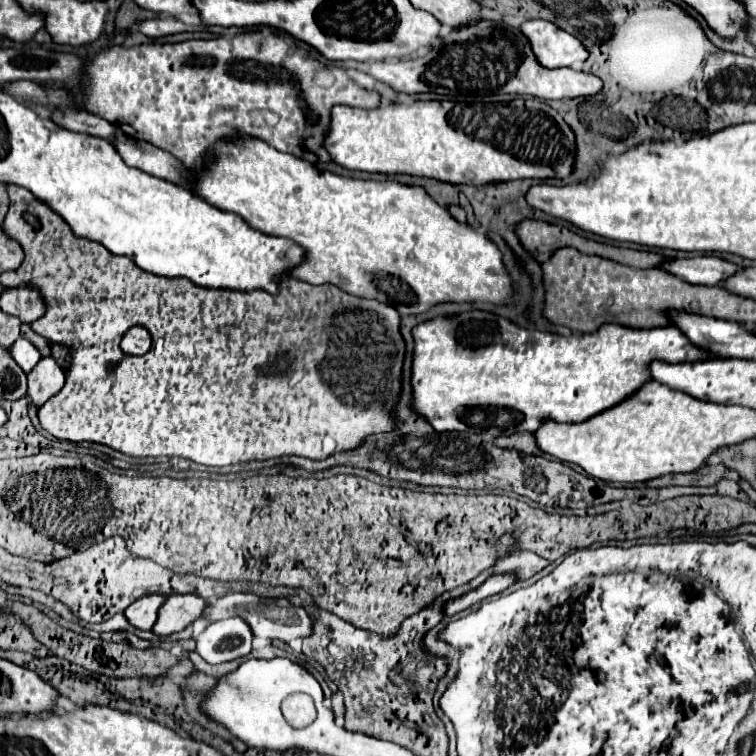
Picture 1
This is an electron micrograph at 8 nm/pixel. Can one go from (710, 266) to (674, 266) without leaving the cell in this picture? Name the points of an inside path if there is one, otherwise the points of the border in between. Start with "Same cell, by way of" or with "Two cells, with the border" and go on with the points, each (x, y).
Same cell, by way of (692, 264)

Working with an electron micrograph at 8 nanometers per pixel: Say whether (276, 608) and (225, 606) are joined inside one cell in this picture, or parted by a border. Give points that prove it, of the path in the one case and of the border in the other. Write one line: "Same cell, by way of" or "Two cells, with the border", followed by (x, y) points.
Same cell, by way of (242, 600)

